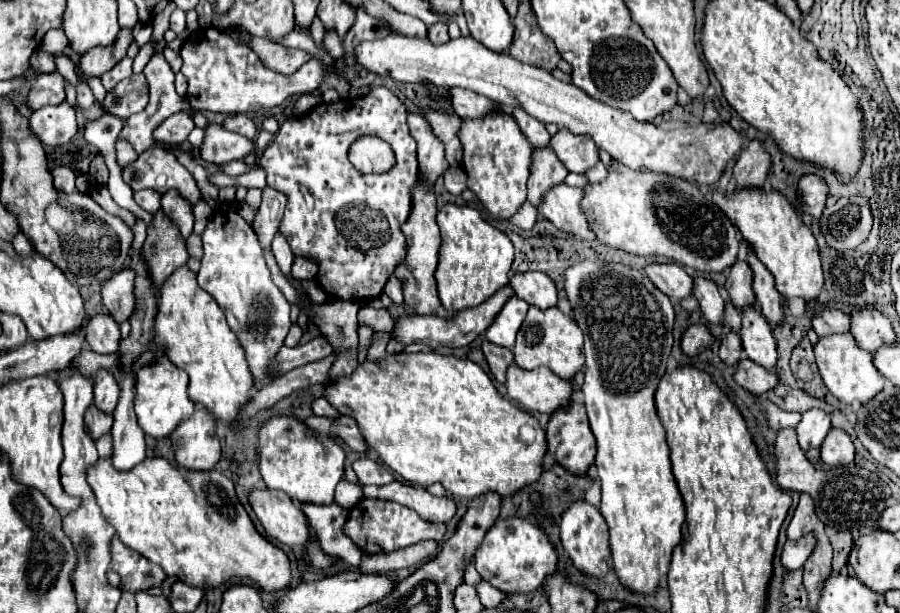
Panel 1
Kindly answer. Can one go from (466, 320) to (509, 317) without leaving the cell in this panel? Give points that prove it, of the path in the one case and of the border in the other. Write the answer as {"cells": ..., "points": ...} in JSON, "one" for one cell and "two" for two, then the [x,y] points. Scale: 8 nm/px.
{"cells":"two","points":[[482,337],[483,333],[494,323],[502,308],[505,307],[506,302],[513,295]]}

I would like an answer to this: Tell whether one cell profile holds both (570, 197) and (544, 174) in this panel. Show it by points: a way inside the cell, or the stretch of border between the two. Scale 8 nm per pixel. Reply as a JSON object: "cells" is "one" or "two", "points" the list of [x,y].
{"cells":"two","points":[[537,207],[542,196],[550,188],[564,182]]}

